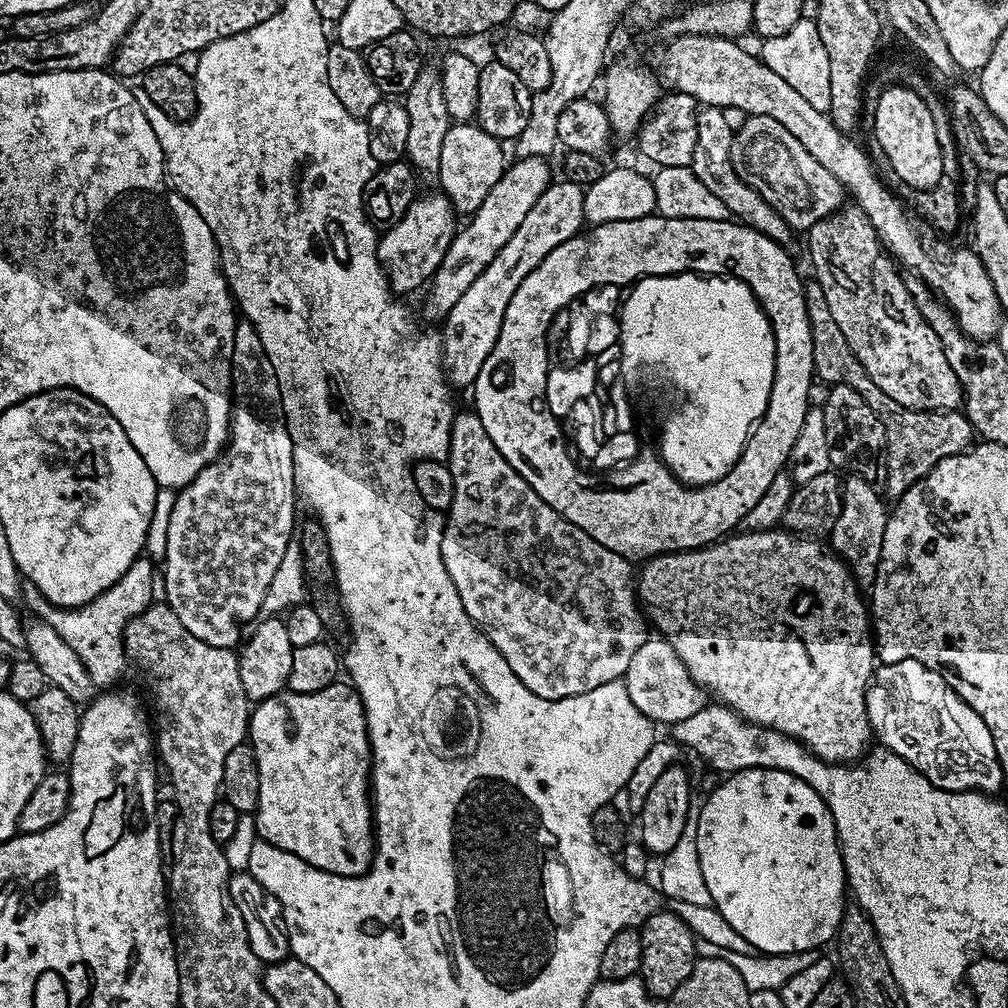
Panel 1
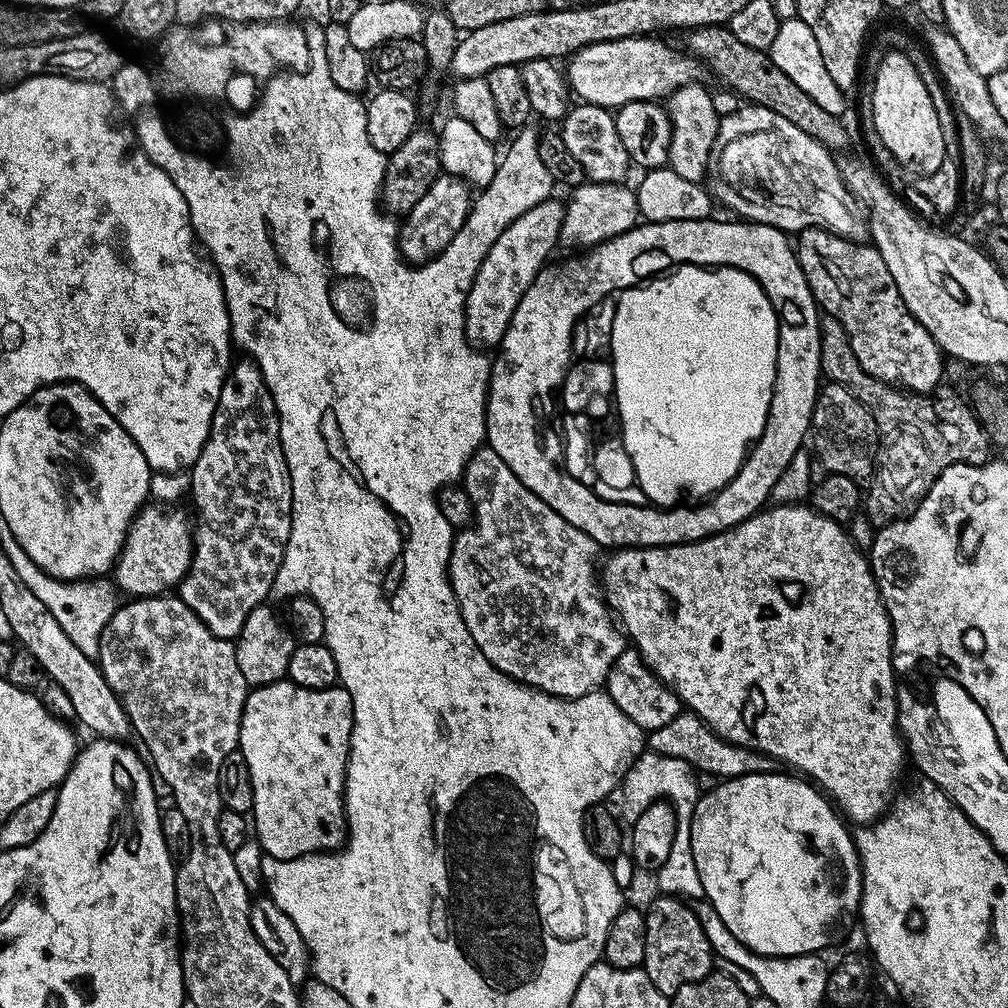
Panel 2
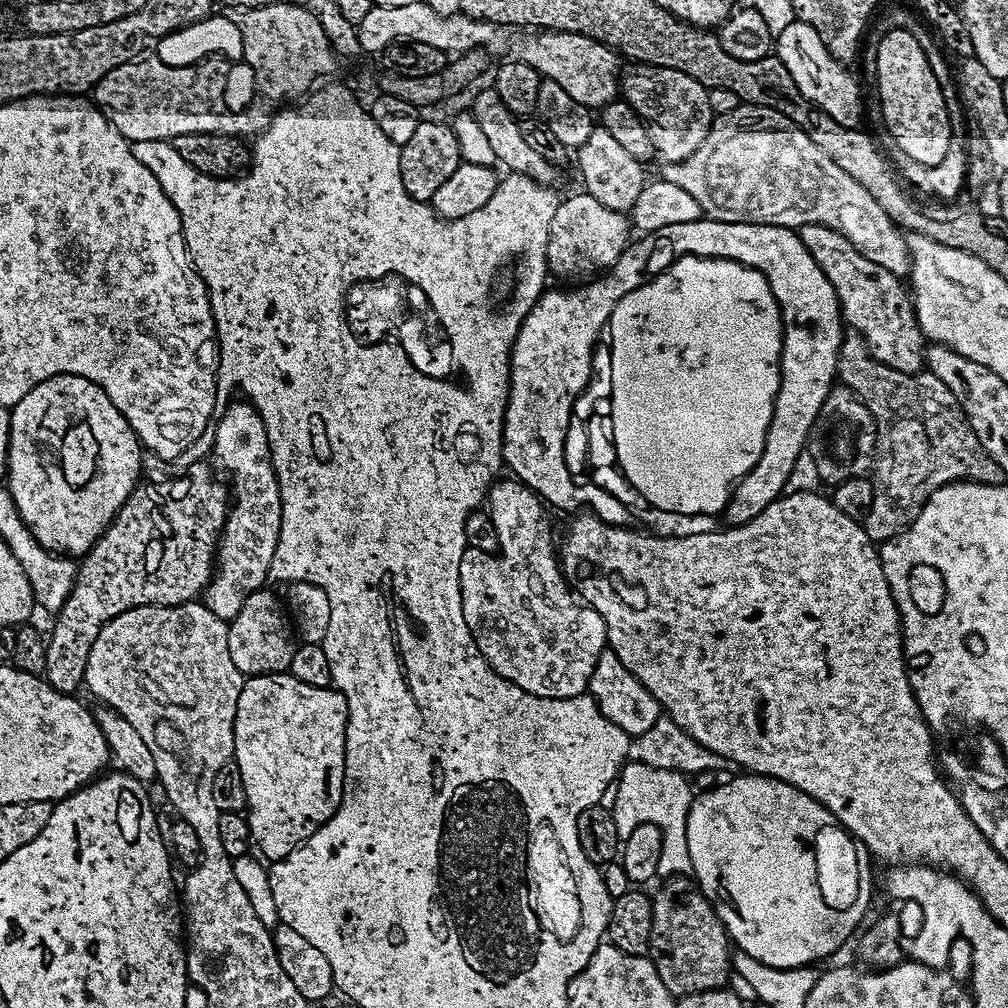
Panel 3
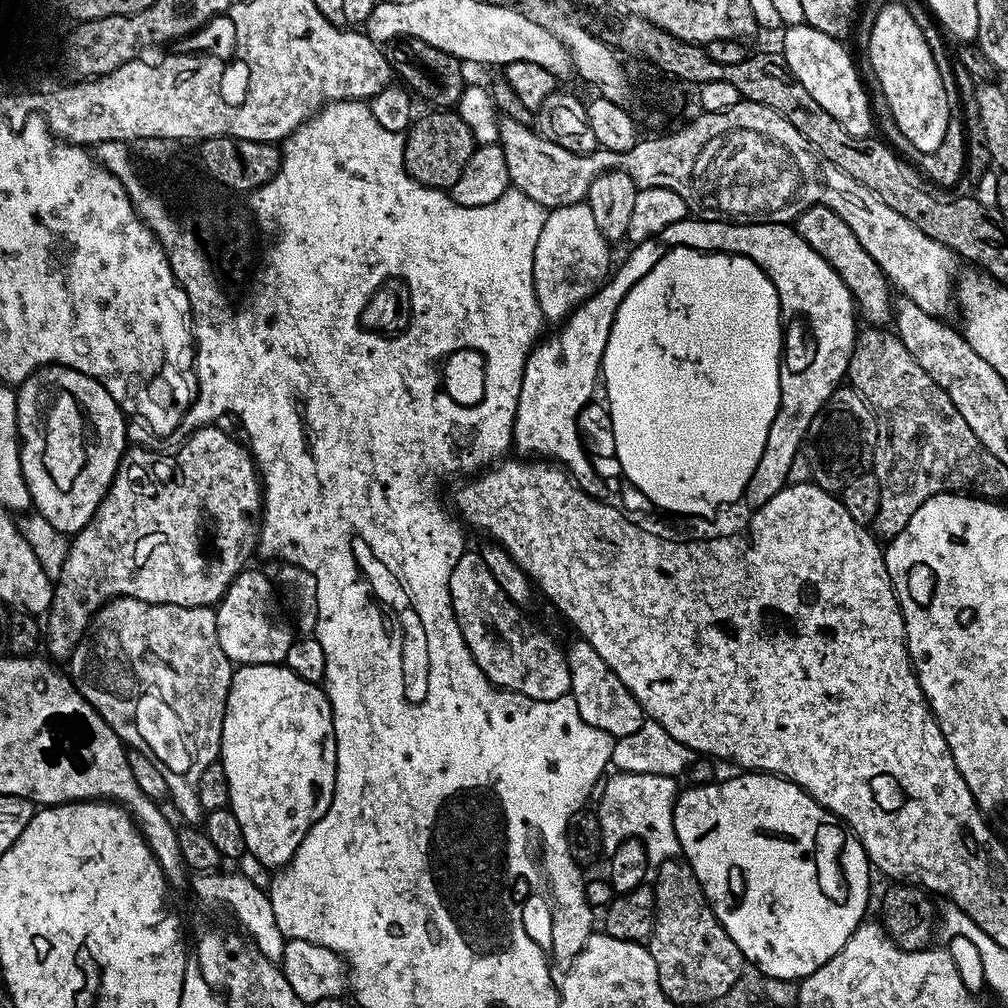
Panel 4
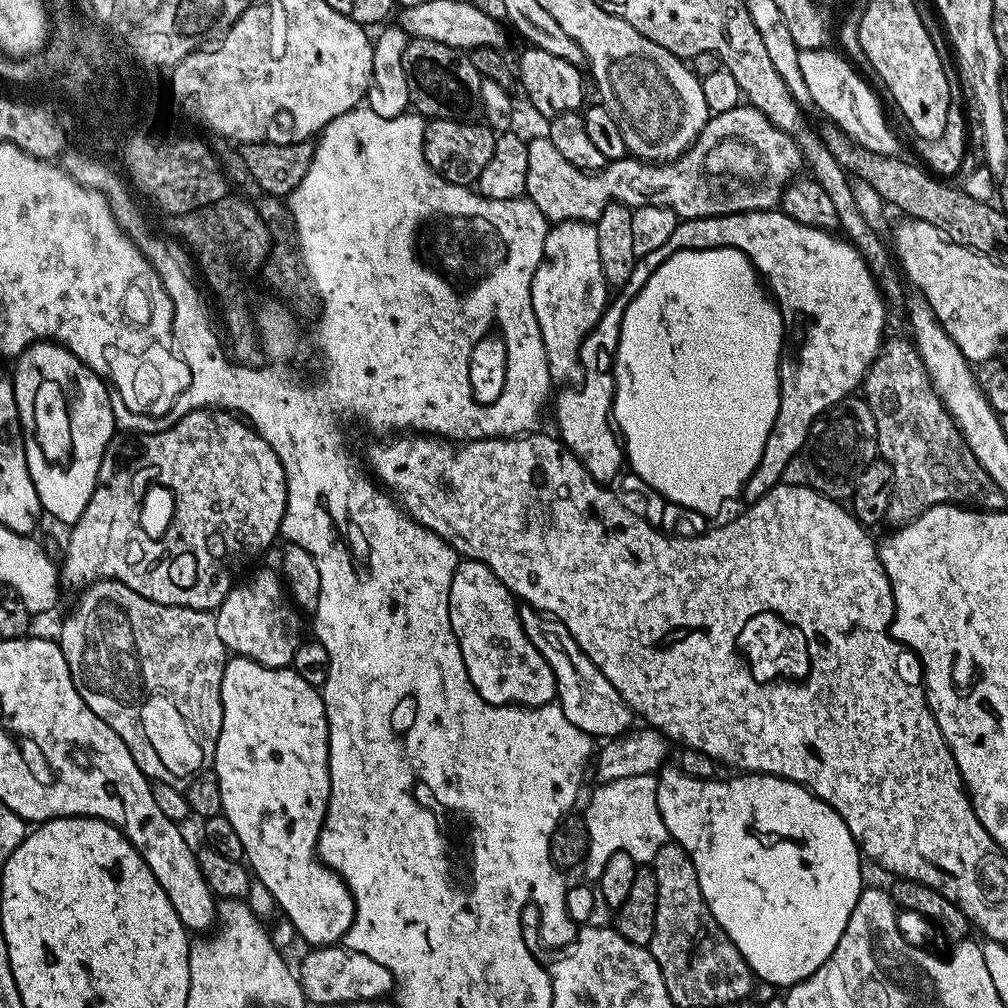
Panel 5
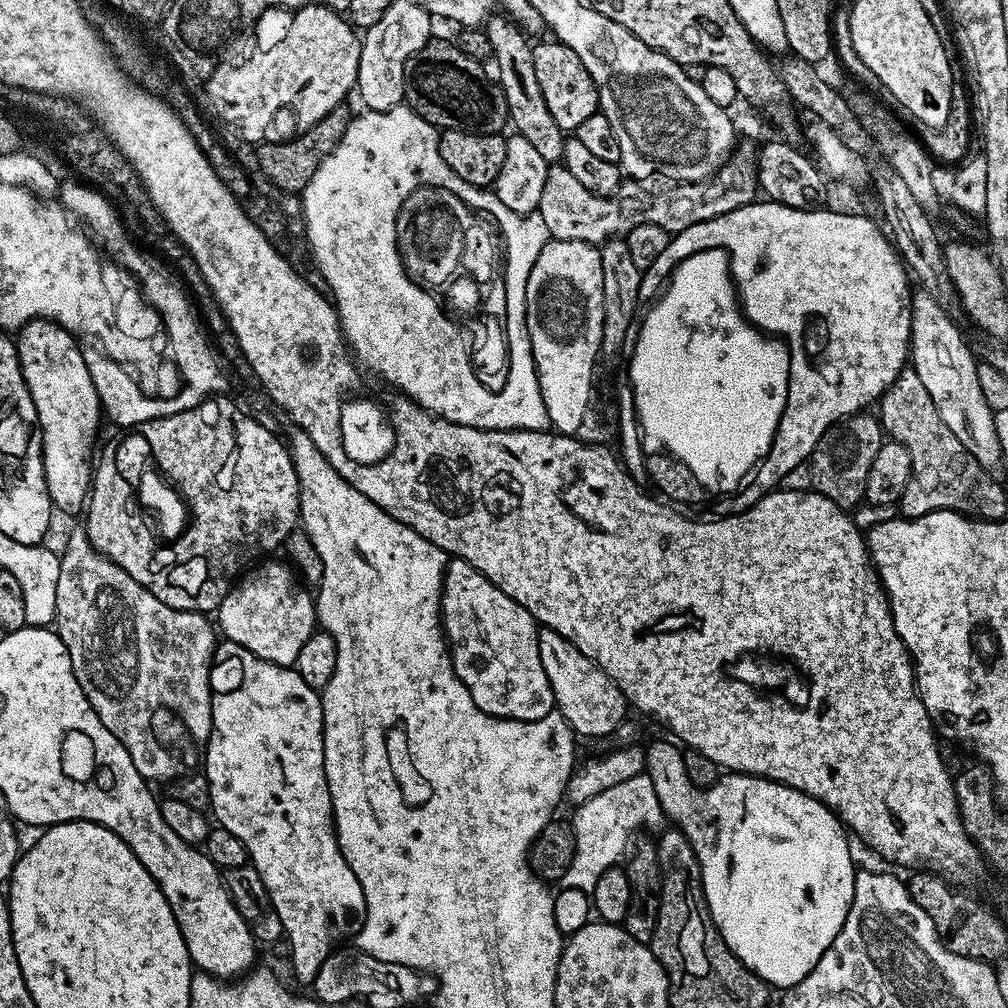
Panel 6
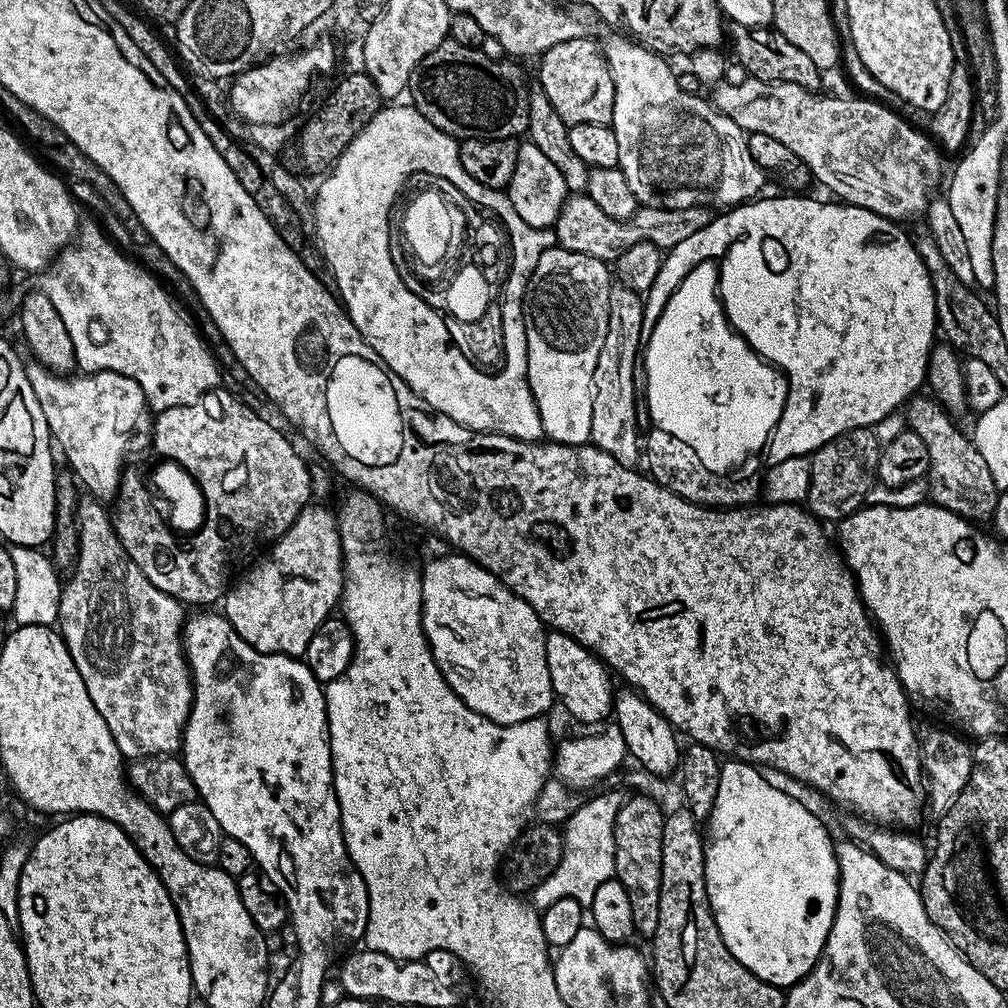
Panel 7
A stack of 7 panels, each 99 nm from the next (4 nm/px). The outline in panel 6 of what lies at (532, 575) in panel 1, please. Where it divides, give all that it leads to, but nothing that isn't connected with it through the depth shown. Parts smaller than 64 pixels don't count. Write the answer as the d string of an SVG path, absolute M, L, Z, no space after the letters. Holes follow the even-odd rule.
M452 558L448 561L448 569L444 571L444 590L440 594L440 614L446 643L450 649L450 663L454 666L460 681L466 686L466 690L470 690L470 698L474 698L474 706L478 706L486 714L501 716L507 720L537 720L546 718L546 714L554 711L556 699L552 693L550 678L546 678L546 670L542 670L542 658L538 654L538 625L530 613L522 606L518 606L518 602L514 602L506 594L502 594L502 590L498 590L498 586L494 586L494 582L486 579L481 572L474 570L474 566L470 566L464 560Z

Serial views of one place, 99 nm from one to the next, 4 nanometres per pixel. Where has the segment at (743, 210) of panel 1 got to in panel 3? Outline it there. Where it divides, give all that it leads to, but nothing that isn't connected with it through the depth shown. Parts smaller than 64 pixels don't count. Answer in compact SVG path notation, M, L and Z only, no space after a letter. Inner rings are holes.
M632 66L622 76L622 99L644 120L655 155L669 164L680 164L702 144L714 119L709 89L682 70Z

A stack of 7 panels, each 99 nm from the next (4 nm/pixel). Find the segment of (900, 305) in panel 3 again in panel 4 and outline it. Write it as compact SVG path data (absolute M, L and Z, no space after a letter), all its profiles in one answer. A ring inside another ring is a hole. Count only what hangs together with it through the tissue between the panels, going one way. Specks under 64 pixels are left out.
M817 204L810 206L794 221L794 227L796 233L815 252L822 254L822 258L826 258L826 262L830 262L830 266L834 266L838 278L842 278L842 282L846 282L852 299L856 301L859 315L865 316L868 319L865 321L869 325L884 326L893 319L894 292L889 281L878 266L878 262L874 262L874 258L870 258L870 254L866 254L866 250L862 250L862 242L858 242L858 238L854 238L854 230L850 230L850 226L846 226L846 222L842 222L842 218L838 218L838 214L834 214L834 210Z

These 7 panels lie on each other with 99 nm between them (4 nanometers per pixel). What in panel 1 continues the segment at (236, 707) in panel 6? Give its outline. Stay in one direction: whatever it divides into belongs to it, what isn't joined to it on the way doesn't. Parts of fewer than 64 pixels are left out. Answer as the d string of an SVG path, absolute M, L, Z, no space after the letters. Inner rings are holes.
M337 682L317 692L289 692L287 690L259 701L251 709L248 717L247 743L256 755L258 766L258 806L254 813L259 839L270 842L314 866L339 876L363 876L372 865L374 855L374 817L370 799L370 749L368 747L368 727L364 717L364 707L356 689L348 682Z

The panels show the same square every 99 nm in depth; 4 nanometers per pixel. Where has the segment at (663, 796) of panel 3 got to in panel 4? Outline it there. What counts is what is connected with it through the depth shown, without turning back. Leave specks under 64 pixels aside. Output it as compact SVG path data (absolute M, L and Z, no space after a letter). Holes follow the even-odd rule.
M616 772L609 775L598 792L600 805L594 808L600 824L603 851L612 854L624 840L638 839L644 844L653 865L677 859L681 850L674 830L674 806L678 795L676 783L673 777L662 774Z

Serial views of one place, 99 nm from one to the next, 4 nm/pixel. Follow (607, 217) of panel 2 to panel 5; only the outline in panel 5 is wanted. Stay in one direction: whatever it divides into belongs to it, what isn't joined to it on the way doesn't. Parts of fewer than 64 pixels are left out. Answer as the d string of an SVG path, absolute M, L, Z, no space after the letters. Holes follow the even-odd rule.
M562 220L553 223L546 234L544 253L532 279L532 305L538 330L542 330L542 346L546 346L548 369L553 381L564 382L567 376L577 375L580 347L589 332L596 327L608 307L610 289L602 274L602 258L598 258L598 234L595 223L587 220Z

